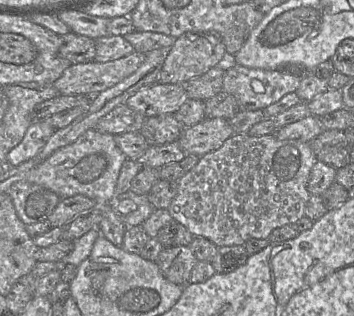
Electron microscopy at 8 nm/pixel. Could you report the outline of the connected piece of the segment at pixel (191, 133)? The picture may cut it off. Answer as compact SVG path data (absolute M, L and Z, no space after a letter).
M205 118L191 127L184 128L178 142L186 155L202 157L219 149L233 134L229 120Z

